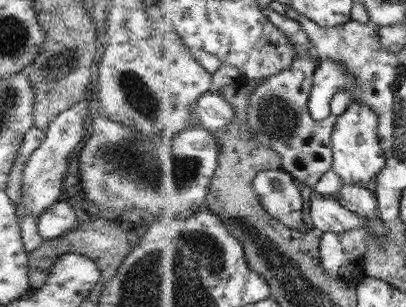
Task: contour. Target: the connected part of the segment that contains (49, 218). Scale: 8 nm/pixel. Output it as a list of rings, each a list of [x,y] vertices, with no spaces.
[[[63,200],[50,205],[36,219],[37,234],[42,241],[60,240],[65,234],[75,229],[79,222],[76,221],[73,208]]]

